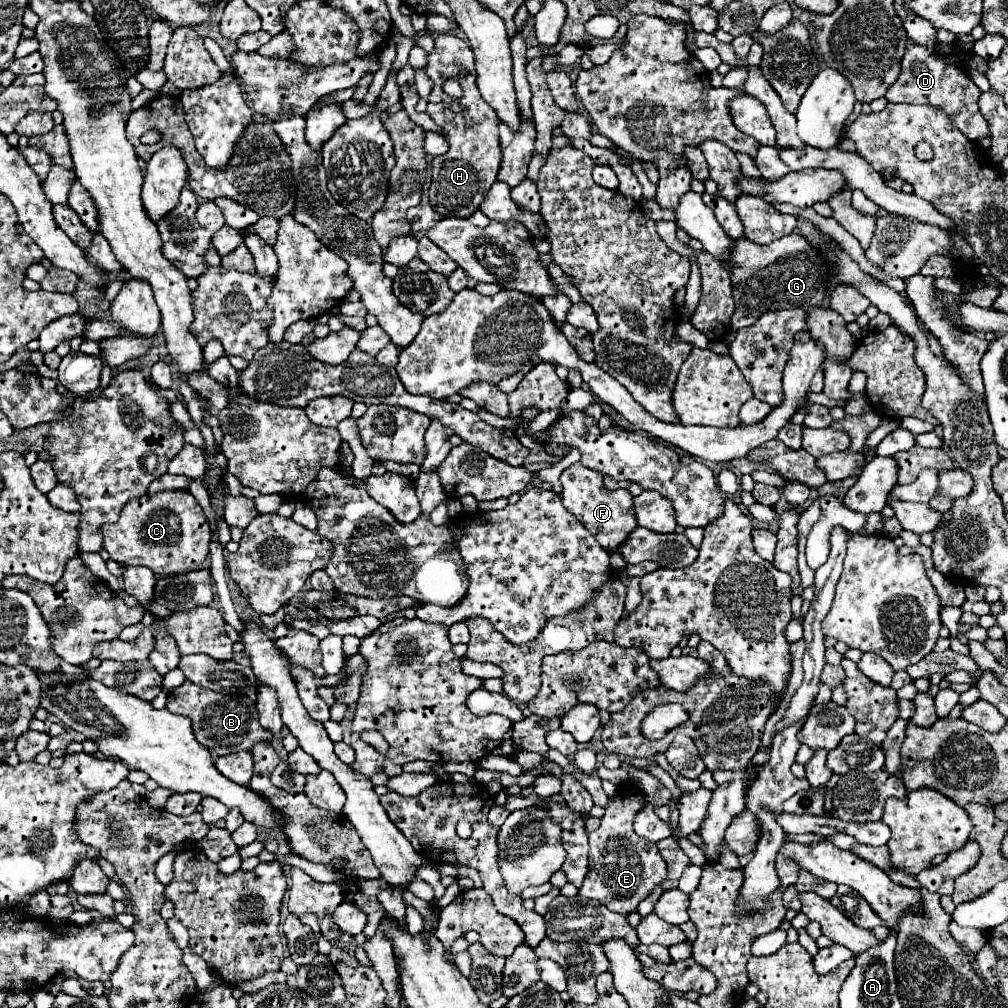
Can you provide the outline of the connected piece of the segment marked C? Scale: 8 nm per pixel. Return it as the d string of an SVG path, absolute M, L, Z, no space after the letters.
M163 490L157 494L145 494L141 498L133 498L127 502L119 514L119 520L111 526L101 526L103 534L103 548L109 552L111 560L119 564L133 564L133 566L147 566L155 574L183 574L187 570L199 568L209 556L209 542L211 542L211 528L203 522L203 510L197 504L195 496L187 490Z

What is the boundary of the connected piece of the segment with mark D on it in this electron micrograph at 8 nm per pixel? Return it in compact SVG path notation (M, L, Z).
M911 40L907 42L907 50L901 62L901 74L885 94L887 102L929 104L935 110L943 110L957 126L957 130L973 142L987 138L991 134L989 124L983 118L977 104L979 96L981 96L981 90L973 84L973 80L967 74L963 74L963 70L955 70L955 66L945 66L945 62L939 62L939 58L935 58L933 54L927 54L927 50L923 50L921 46L915 46Z

